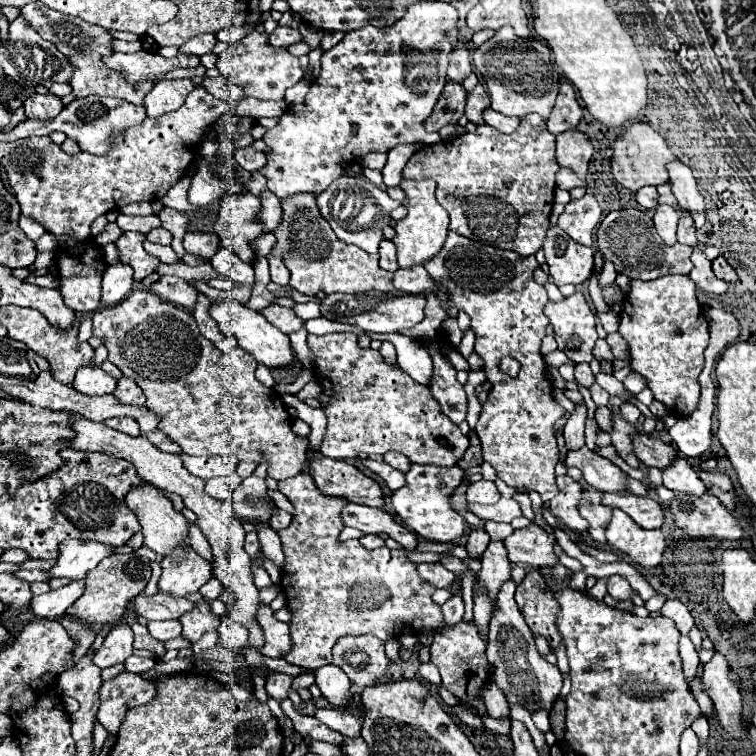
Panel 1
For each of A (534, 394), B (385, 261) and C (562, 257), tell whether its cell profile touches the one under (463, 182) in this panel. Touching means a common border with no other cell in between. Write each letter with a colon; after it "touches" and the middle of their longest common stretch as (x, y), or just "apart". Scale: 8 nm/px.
A: touches (490, 244)
B: apart
C: touches (545, 236)

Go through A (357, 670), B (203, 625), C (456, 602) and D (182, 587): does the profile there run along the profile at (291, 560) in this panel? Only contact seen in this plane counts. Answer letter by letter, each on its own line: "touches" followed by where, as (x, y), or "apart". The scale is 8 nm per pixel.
A: touches (354, 635)
B: apart
C: touches (442, 615)
D: apart

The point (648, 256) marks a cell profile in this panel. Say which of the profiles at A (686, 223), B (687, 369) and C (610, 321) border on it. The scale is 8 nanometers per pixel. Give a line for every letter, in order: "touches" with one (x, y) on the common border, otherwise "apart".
A: touches (685, 244)
B: touches (659, 277)
C: apart

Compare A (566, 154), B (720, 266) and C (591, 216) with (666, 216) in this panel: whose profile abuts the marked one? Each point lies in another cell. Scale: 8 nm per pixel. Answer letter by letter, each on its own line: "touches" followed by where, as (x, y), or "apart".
A: apart
B: apart
C: apart

